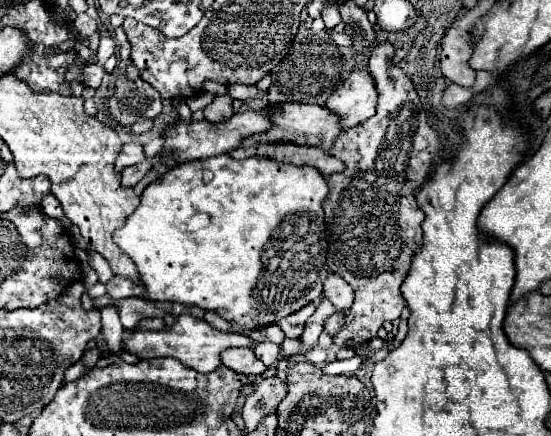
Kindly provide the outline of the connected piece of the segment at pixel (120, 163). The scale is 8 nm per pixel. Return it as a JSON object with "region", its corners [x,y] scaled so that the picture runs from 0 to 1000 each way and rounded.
{"region":[[[238,323],[238,328],[227,328],[227,333],[223,333],[223,346],[220,346],[216,360],[212,360],[212,383],[216,383],[216,388],[227,388],[227,383],[234,383],[234,378],[256,374],[260,365],[263,365],[260,333]]]}

